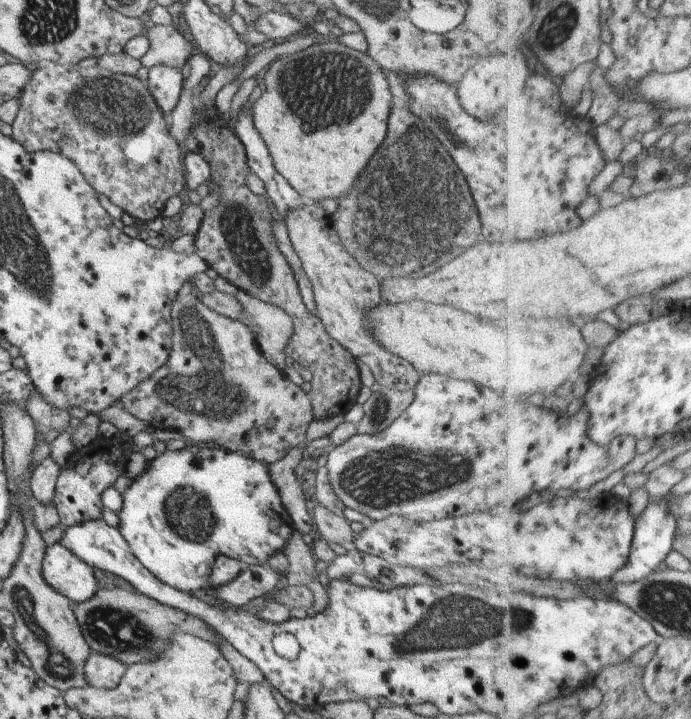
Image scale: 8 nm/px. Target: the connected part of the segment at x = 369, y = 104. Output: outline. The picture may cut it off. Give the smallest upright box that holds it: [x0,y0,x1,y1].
[252,43,393,201]

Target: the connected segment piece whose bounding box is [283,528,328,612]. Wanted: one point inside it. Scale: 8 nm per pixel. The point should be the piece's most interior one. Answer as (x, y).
(302, 569)

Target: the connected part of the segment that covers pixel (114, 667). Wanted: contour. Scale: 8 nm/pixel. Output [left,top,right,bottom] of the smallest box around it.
[84,651,127,689]

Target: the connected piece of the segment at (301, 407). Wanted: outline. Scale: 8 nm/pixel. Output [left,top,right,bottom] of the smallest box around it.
[119,281,315,464]

